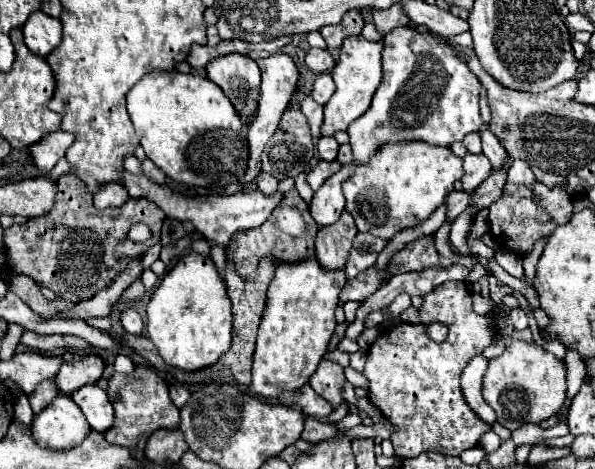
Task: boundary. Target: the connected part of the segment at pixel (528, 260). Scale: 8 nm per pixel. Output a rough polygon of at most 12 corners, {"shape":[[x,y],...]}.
{"shape":[[549,236],[537,241],[524,256],[523,267],[528,283],[532,283],[538,260]]}

